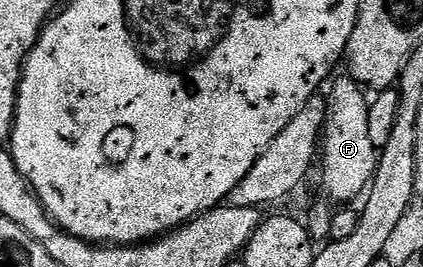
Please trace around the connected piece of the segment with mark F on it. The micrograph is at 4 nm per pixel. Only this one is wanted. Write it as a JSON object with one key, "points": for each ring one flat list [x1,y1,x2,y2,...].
{"points":[[342,73,338,78,335,76,331,85,322,136,322,159,324,155,325,165,322,171,322,187,338,205,346,205,349,204,346,202,354,200,358,194,361,196,373,182,380,153,369,138,370,105,362,85,346,73]]}

